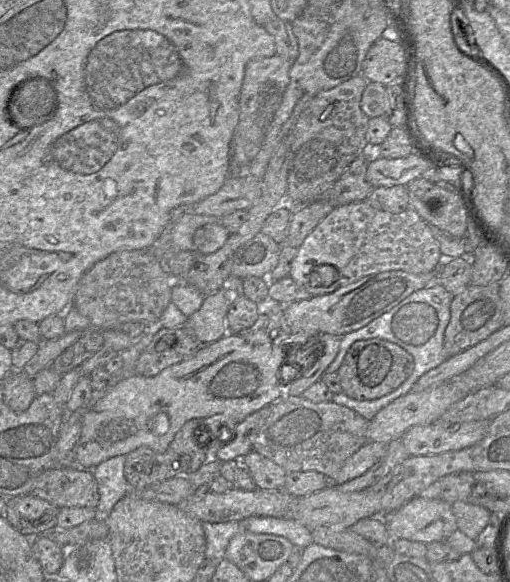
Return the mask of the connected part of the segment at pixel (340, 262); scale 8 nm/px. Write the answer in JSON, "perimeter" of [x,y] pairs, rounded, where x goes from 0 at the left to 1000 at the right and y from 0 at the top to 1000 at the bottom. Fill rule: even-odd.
{"perimeter":[[[718,344],[655,356],[582,428],[567,474],[608,507],[651,503],[716,474],[786,464],[822,471],[859,464],[871,450],[843,387],[808,357],[788,366],[733,359]],[[633,454],[655,457],[665,478],[643,493],[612,491],[610,469]]]}

